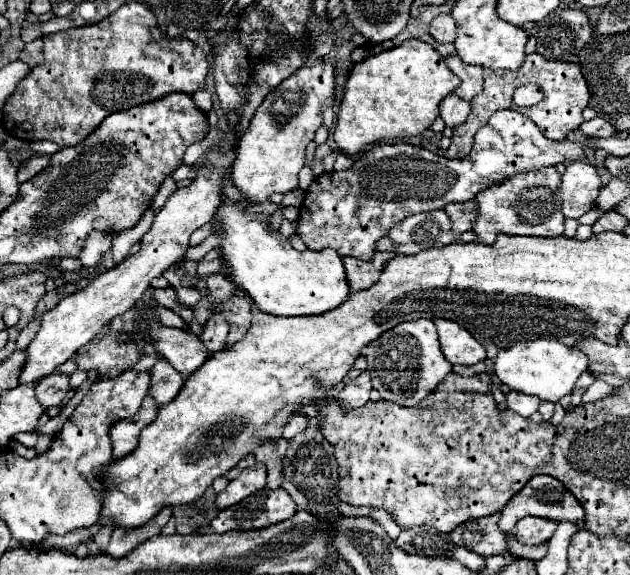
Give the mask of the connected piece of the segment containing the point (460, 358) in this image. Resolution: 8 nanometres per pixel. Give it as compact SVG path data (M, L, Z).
M434 320L440 336L440 346L448 362L472 366L486 358L484 346L458 322L454 320Z

